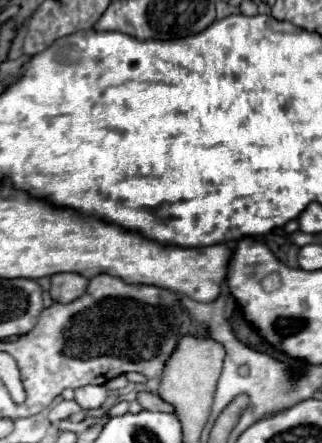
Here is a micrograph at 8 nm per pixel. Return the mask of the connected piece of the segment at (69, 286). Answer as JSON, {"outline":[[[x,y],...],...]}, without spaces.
{"outline":[[[55,274],[51,278],[51,298],[55,302],[73,302],[77,296],[81,296],[87,288],[87,278],[81,274]]]}

